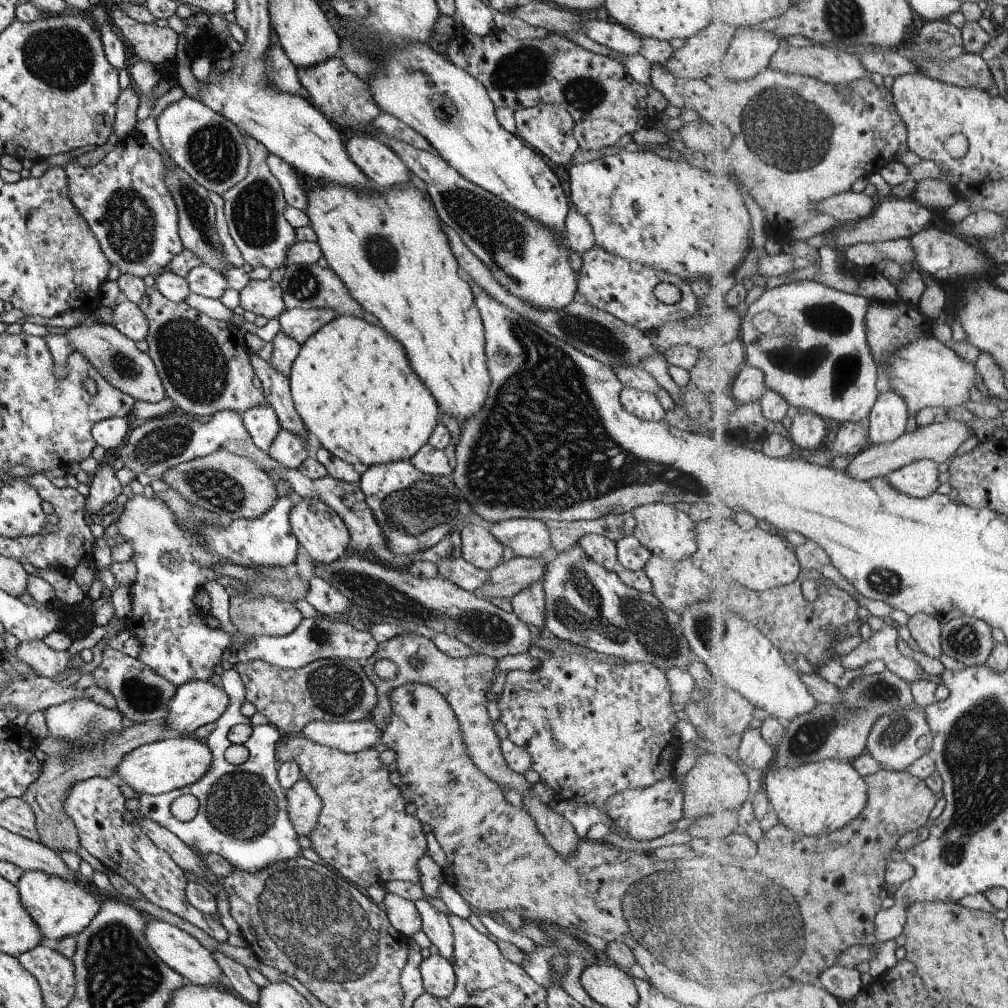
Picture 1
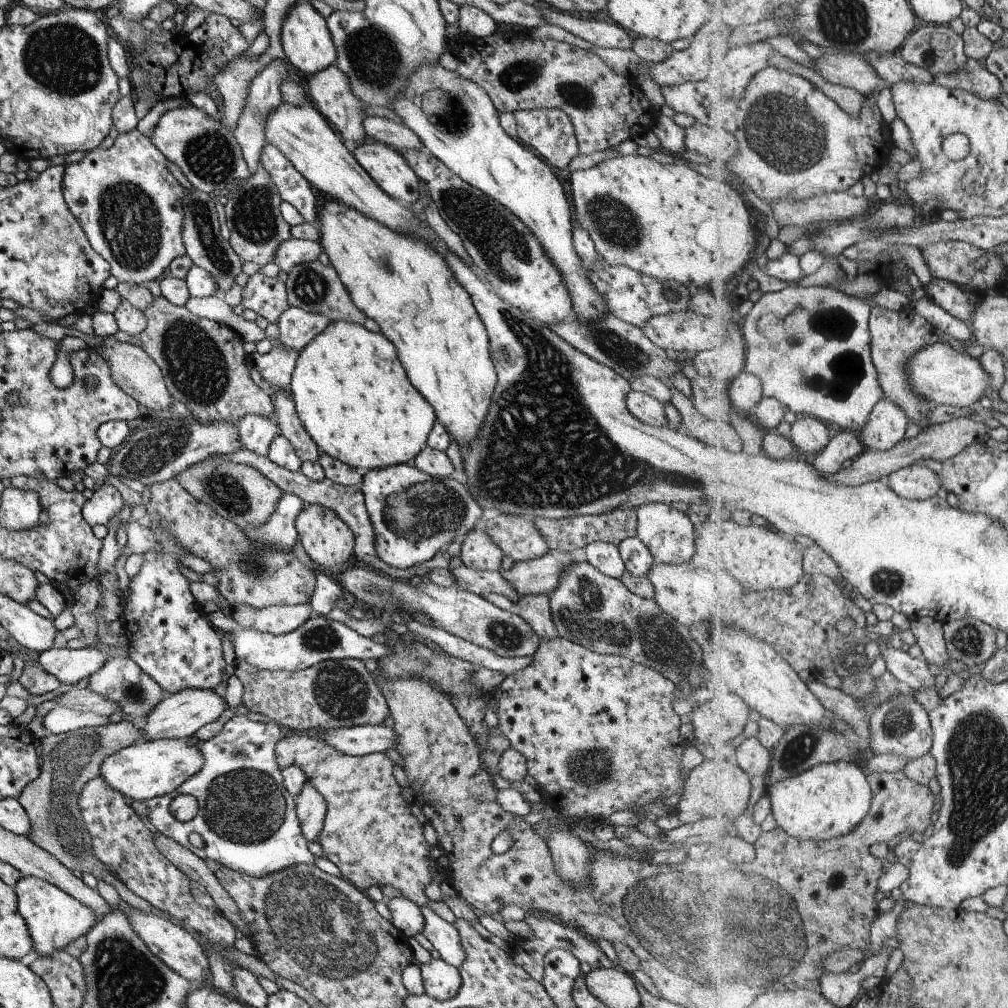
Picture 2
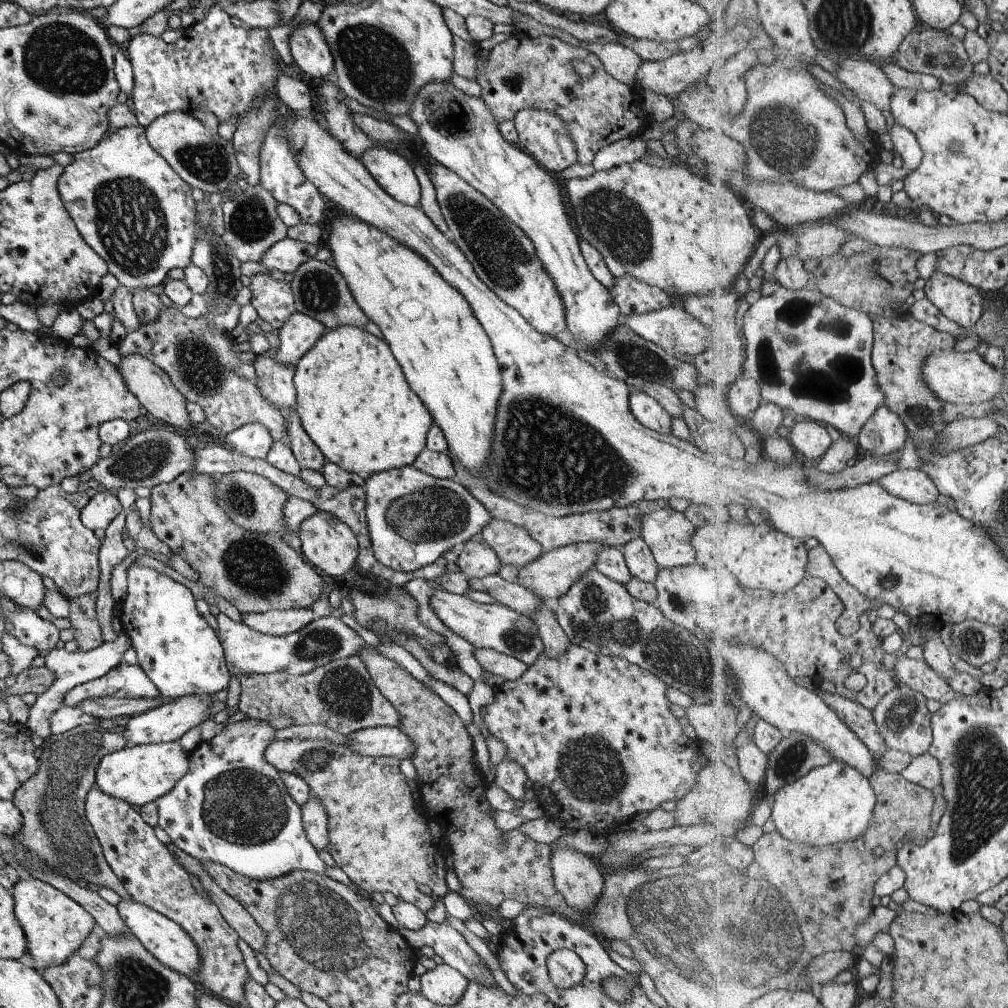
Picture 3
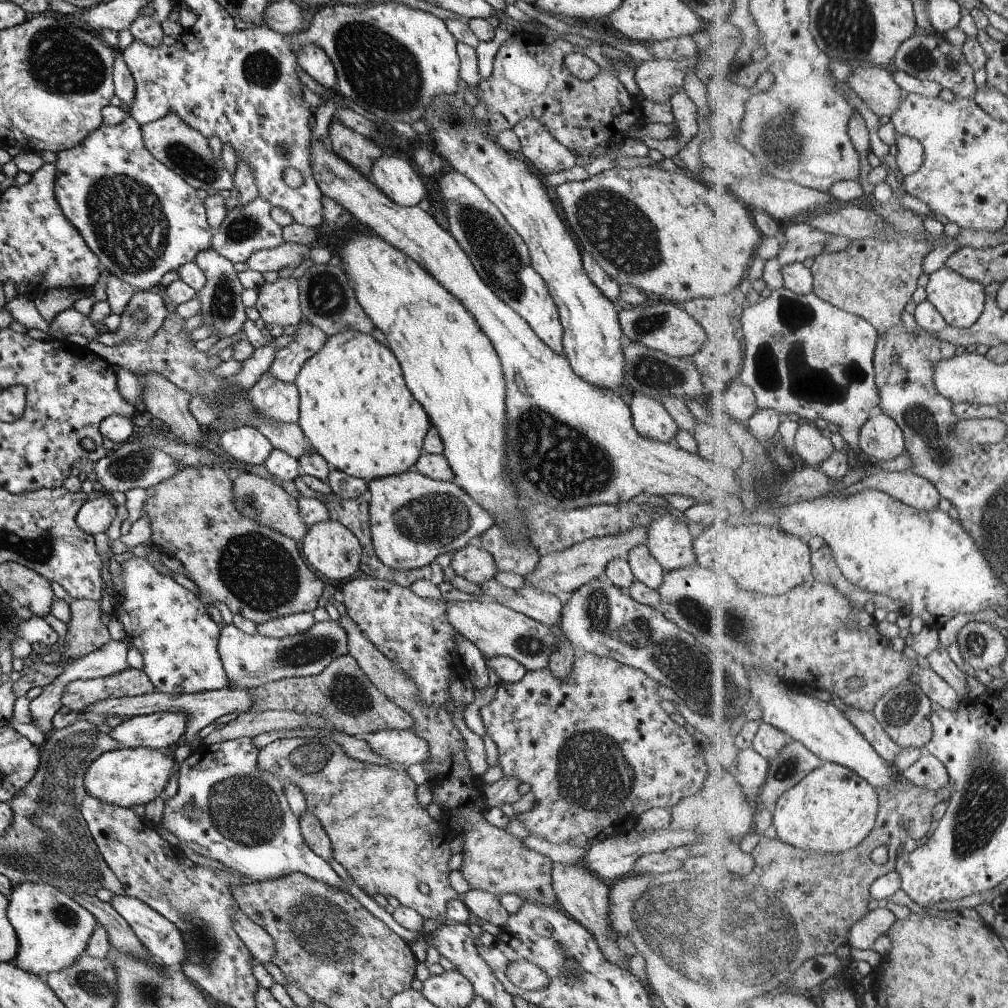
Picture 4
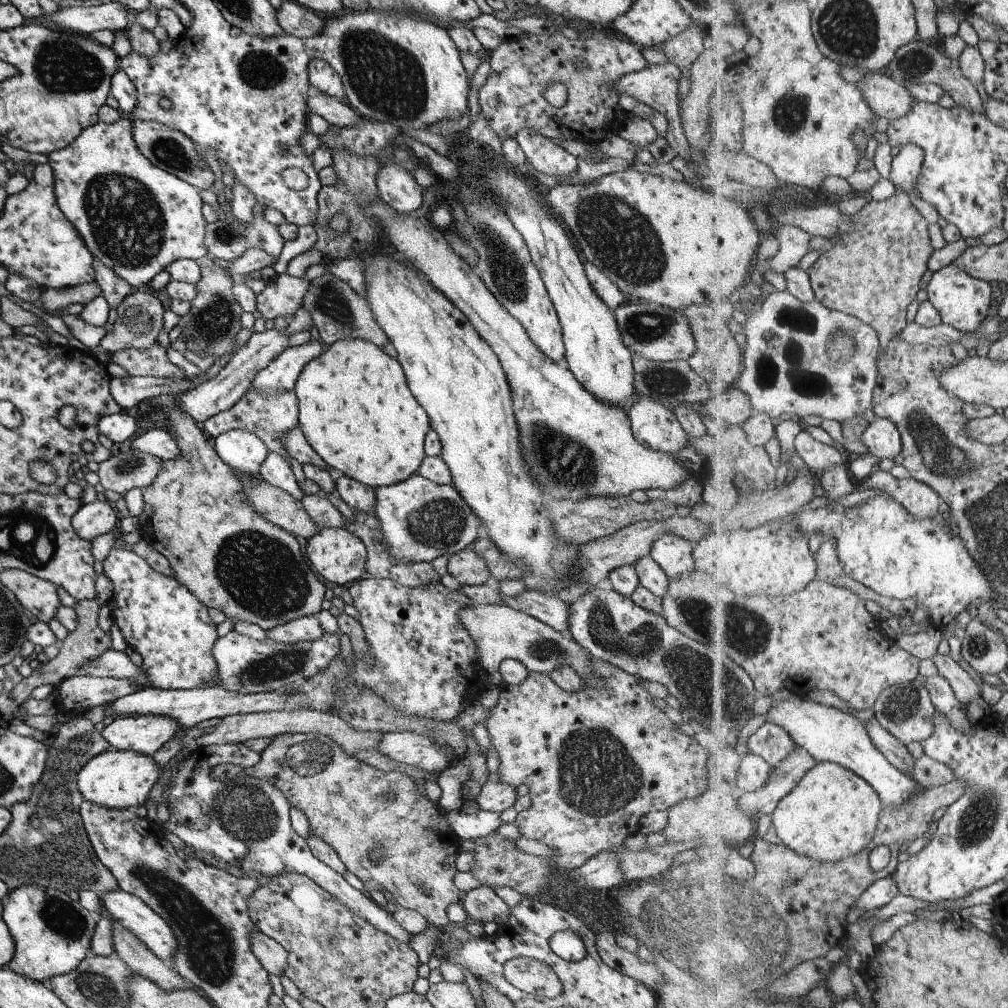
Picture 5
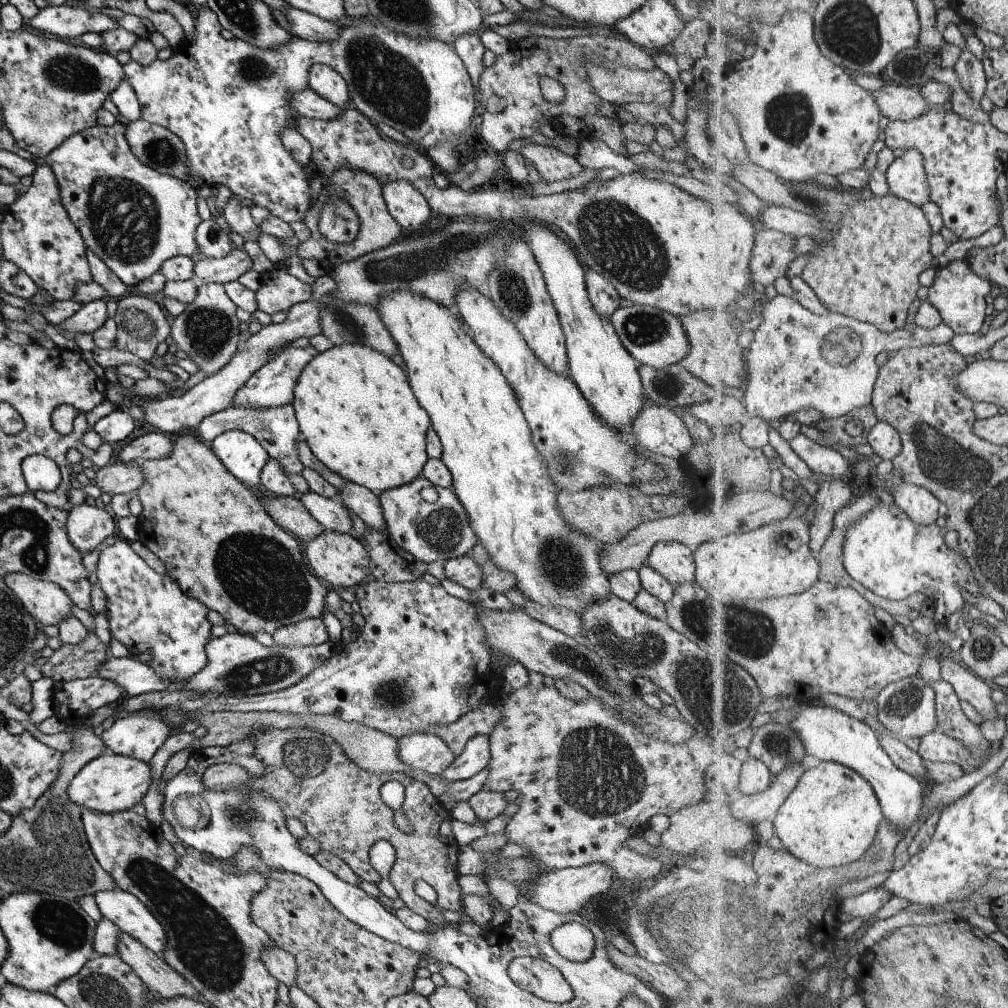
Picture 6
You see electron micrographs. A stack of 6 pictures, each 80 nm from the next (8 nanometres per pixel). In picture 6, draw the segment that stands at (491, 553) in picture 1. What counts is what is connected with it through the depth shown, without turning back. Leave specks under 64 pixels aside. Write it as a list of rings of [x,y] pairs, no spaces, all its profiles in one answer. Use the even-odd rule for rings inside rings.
[[[471,551],[460,557],[450,558],[443,562],[444,576],[453,582],[463,586],[469,591],[482,584],[482,572],[479,566],[471,558]]]

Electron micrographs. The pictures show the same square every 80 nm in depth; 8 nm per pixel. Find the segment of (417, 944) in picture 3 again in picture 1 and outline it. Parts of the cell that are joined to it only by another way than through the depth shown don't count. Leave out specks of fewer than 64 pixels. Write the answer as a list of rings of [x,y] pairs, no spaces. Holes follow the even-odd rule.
[[[425,898],[415,900],[413,906],[421,918],[421,928],[431,945],[435,946],[439,955],[451,961],[453,956],[453,932],[447,921],[448,916],[433,908]]]

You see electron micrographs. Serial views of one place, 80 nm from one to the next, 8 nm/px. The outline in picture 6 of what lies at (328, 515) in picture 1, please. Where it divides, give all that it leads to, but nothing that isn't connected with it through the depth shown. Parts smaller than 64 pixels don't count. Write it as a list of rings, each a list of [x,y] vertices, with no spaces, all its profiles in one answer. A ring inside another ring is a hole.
[[[324,530],[307,542],[305,556],[311,572],[319,580],[325,580],[331,584],[334,590],[340,588],[351,590],[369,579],[367,551],[353,534]]]

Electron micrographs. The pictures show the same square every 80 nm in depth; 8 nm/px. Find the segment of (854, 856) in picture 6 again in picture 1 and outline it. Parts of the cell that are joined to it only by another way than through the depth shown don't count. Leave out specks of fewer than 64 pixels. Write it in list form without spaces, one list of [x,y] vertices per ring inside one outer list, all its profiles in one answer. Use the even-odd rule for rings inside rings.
[[[823,760],[809,762],[799,768],[776,768],[765,772],[765,786],[781,824],[807,836],[835,834],[847,828],[869,802],[869,788],[865,777],[855,768],[853,761]]]

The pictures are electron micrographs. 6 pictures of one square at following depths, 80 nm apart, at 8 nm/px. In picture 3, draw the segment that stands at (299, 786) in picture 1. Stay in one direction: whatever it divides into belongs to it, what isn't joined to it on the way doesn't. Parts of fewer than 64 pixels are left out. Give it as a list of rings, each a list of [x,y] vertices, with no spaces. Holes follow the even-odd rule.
[[[308,796],[300,808],[300,818],[307,841],[317,852],[327,850],[327,828],[325,810],[321,802],[313,796]]]

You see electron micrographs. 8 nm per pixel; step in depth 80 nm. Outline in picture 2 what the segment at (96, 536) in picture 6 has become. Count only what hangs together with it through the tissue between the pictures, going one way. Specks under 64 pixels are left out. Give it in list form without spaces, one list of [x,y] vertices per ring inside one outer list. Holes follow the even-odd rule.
[[[104,482],[93,491],[91,498],[85,499],[85,504],[81,508],[81,517],[90,528],[95,525],[105,526],[123,506],[119,492],[111,484]]]

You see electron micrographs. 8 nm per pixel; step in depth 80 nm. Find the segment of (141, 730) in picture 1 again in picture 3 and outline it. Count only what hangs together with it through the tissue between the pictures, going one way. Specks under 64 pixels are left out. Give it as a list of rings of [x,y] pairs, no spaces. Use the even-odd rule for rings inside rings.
[[[92,723],[73,727],[65,734],[47,736],[37,749],[37,772],[15,790],[11,798],[13,806],[21,814],[21,830],[12,837],[14,844],[17,844],[13,848],[37,854],[47,868],[52,868],[53,872],[69,878],[81,888],[92,883],[98,888],[111,889],[122,900],[126,900],[129,894],[103,858],[98,841],[84,816],[84,800],[93,787],[99,760],[105,754],[126,746],[119,729],[107,731]]]

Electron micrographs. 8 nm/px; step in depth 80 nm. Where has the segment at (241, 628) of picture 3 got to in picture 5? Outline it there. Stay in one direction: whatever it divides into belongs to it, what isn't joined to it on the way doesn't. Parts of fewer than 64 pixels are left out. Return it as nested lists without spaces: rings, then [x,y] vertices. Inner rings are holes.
[[[233,629],[213,643],[212,655],[217,665],[214,682],[208,686],[220,686],[239,694],[281,692],[285,685],[298,685],[316,674],[322,673],[339,652],[341,633],[323,631],[320,637],[296,643],[278,643],[271,639],[256,640],[240,635]]]

